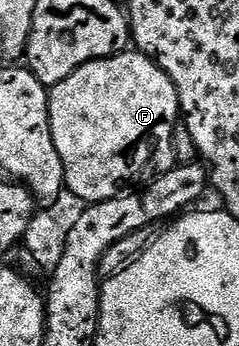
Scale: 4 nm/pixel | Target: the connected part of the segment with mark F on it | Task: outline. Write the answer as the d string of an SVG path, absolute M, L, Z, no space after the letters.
M126 52L123 54L112 54L110 58L100 58L94 62L88 62L80 66L67 80L55 84L49 90L49 119L51 120L51 136L55 140L55 148L59 152L59 160L63 160L63 172L65 173L65 184L68 193L73 193L75 197L82 198L82 203L105 202L109 198L116 198L122 193L121 186L136 180L140 174L145 174L148 170L152 172L164 172L175 165L173 157L173 134L179 125L182 117L181 105L179 104L179 92L175 84L171 84L171 76L163 72L157 63L147 55L140 52Z

